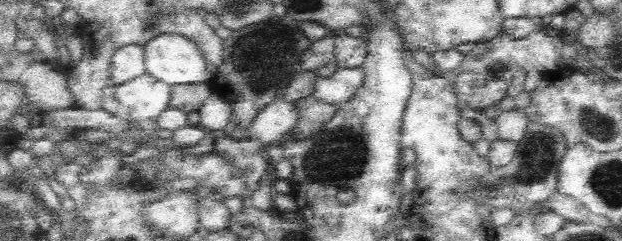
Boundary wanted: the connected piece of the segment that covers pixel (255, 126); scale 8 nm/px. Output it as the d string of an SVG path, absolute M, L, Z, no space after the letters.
M277 95L255 115L247 129L247 135L255 141L277 145L277 139L281 141L285 133L291 133L291 129L295 129L297 119L299 115L295 103L289 103L281 95Z

